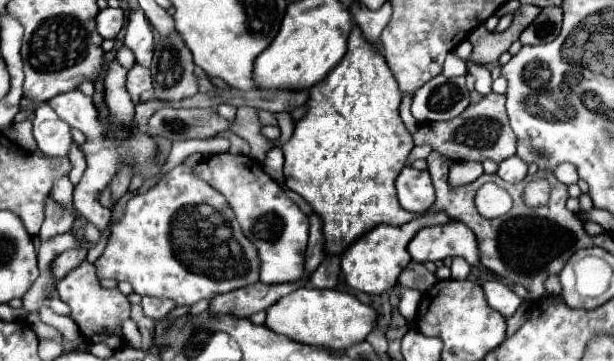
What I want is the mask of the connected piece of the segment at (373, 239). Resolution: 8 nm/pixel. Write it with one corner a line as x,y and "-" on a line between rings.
436,213
436,215
422,215
406,225
400,227
392,227
392,225
378,225
372,231
364,233
358,241
354,241
346,253
342,253
342,275
348,287
362,291
362,293
370,293
370,295
380,295
384,291
390,291
396,281
398,275
406,269
406,265
412,261
410,253
408,253
408,243
414,237
414,233
426,225
432,225
432,221
450,221
450,217
446,217
444,213

